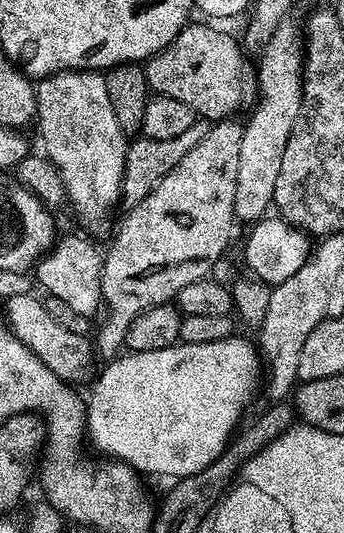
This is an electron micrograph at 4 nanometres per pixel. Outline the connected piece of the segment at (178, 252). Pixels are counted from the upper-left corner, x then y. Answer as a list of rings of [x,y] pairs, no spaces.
[[[231,116],[213,123],[210,131],[140,200],[125,212],[126,219],[118,226],[118,235],[105,251],[102,259],[102,305],[104,320],[94,332],[94,350],[104,360],[112,360],[125,345],[128,328],[132,320],[150,307],[165,306],[177,299],[180,288],[192,284],[192,280],[200,280],[211,273],[210,270],[222,258],[222,253],[230,246],[230,237],[234,234],[236,219],[234,201],[236,200],[236,171],[240,168],[240,140],[243,123]]]

